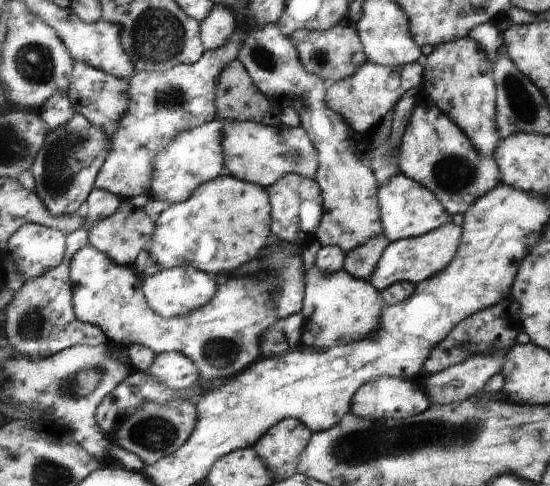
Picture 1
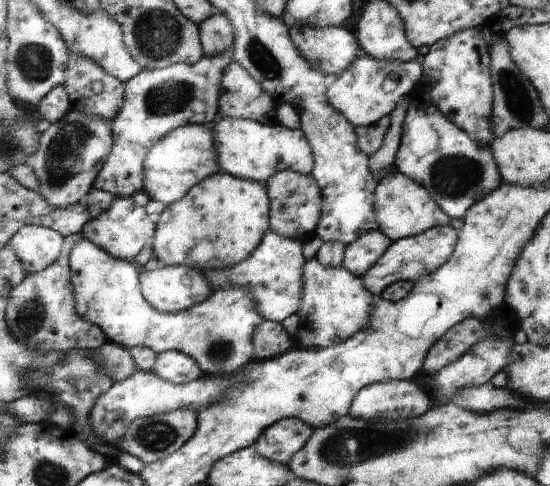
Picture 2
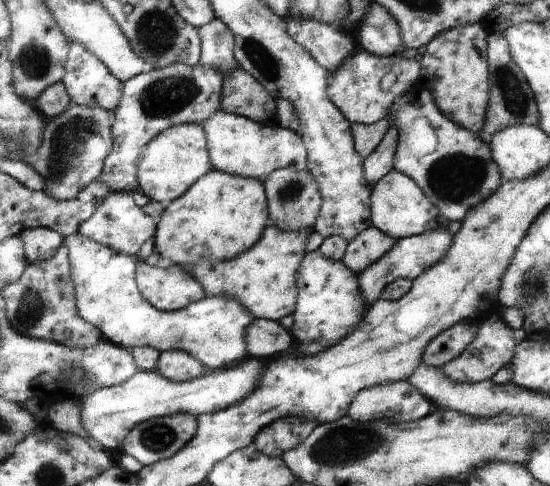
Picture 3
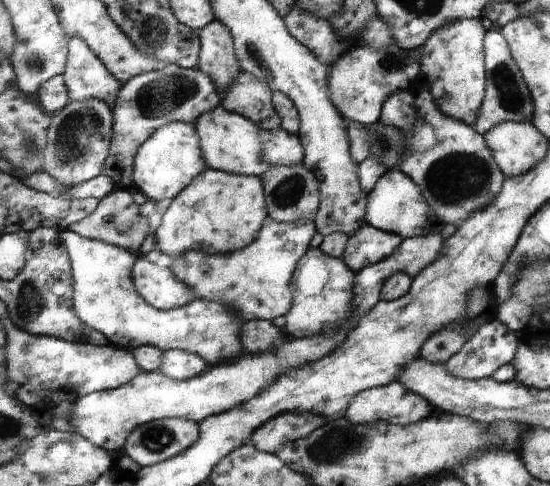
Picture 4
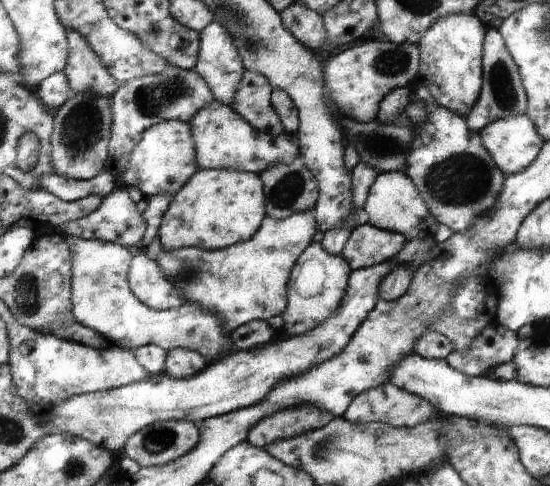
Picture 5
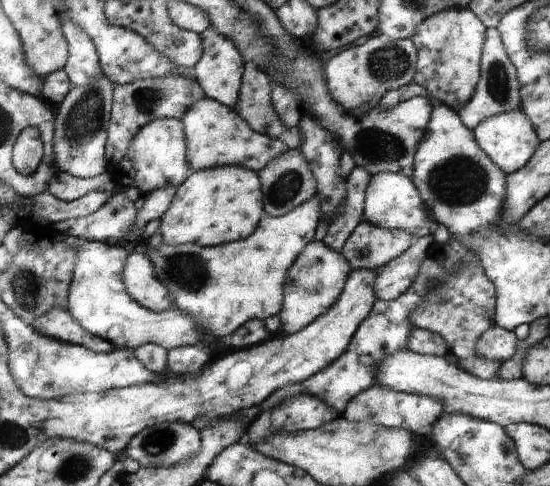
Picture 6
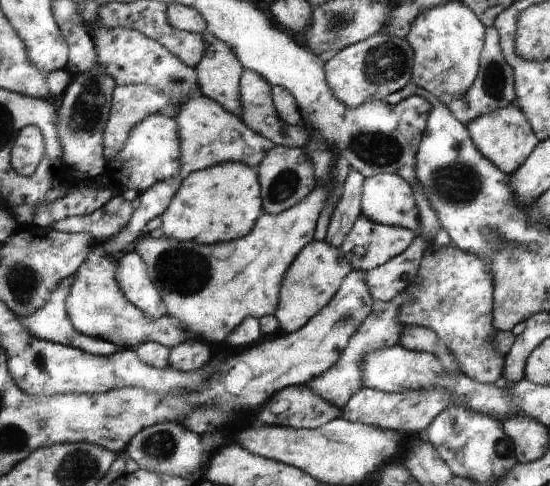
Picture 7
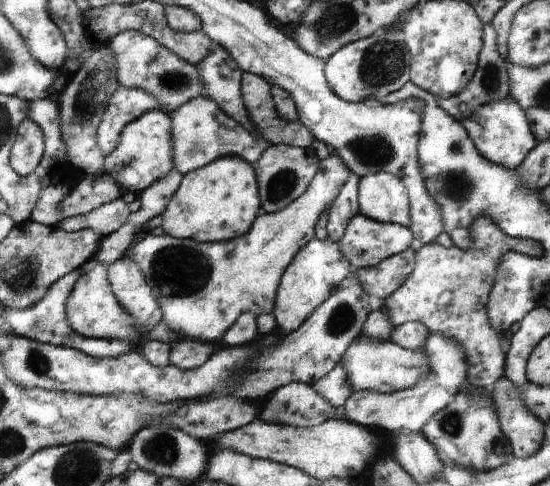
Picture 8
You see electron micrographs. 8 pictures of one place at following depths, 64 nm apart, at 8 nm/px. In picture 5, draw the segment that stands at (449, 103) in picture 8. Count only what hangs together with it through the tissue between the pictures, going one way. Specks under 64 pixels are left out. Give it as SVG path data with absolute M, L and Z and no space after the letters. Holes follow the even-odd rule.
M488 29L484 42L484 84L481 98L465 120L474 132L482 132L494 120L512 118L512 116L526 116L528 110L528 96L521 80L521 72L513 60L512 54L506 48L505 38L499 29Z

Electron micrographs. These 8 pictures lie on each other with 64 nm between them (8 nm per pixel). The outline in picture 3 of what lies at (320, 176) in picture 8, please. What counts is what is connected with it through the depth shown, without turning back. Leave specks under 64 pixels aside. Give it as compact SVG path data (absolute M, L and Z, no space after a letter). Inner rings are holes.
M271 224L263 232L260 242L237 258L218 261L207 254L201 255L196 264L186 265L191 274L208 293L209 297L224 296L237 299L256 319L280 321L292 315L297 305L297 272L304 259L308 234L314 230L292 231Z

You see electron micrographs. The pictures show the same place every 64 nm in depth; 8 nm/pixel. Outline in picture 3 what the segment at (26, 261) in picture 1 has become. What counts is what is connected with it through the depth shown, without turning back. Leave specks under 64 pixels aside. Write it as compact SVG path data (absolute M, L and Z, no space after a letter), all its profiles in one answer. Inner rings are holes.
M39 227L22 234L28 264L52 259L65 244L65 237L56 230Z

